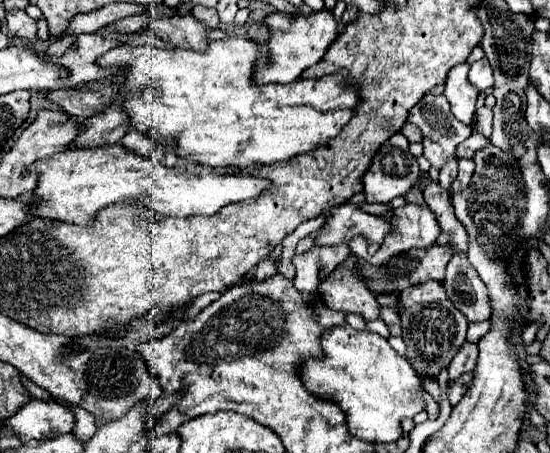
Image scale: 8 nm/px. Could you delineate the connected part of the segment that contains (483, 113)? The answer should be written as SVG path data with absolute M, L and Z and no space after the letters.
M487 107L477 109L477 111L475 111L473 127L475 127L481 135L489 137L489 135L491 135L491 131L493 131L493 111L491 111L491 109L487 109Z

